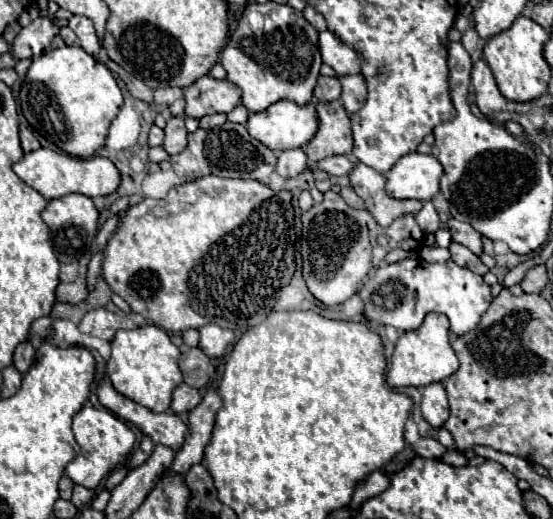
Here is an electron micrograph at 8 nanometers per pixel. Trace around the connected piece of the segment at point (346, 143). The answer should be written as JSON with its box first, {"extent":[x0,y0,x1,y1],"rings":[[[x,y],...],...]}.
{"extent":[302,101,352,161],"rings":[[[342,101],[316,103],[320,127],[316,137],[302,149],[310,161],[320,161],[330,155],[346,155],[352,151],[352,129],[350,117],[344,111]]]}

